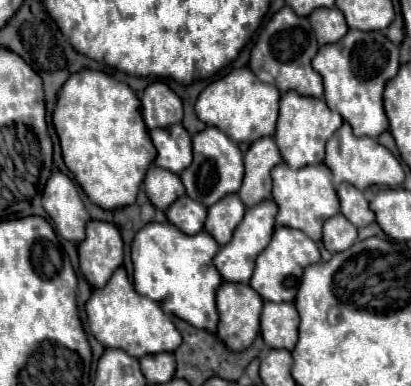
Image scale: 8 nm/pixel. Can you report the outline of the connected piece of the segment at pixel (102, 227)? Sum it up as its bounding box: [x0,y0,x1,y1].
[78,220,124,288]

